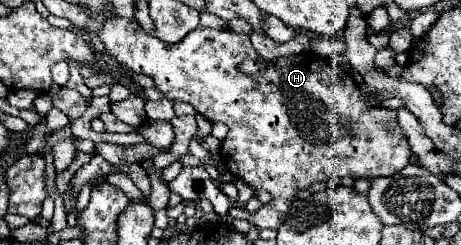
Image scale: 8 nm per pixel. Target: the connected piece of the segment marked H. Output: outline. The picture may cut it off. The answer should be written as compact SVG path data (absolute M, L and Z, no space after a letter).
M109 18L109 22L103 24L103 30L101 30L99 38L101 38L101 42L105 44L107 52L113 54L121 64L129 66L129 68L131 68L133 72L137 72L137 74L147 74L147 76L151 76L151 78L155 80L157 88L165 94L165 98L189 102L189 104L191 104L199 114L203 114L209 122L223 122L223 124L229 126L229 136L227 136L227 138L223 140L223 144L221 144L221 160L225 162L227 170L229 170L233 176L245 180L249 186L253 186L253 188L265 188L265 190L271 194L271 202L269 202L267 206L261 206L255 214L249 214L248 212L245 212L243 208L232 207L229 210L229 214L234 218L249 220L249 222L257 224L259 228L279 228L283 216L287 214L291 202L295 200L295 192L297 192L299 188L307 188L311 182L327 182L329 178L343 178L343 176L351 176L351 178L367 178L367 180L369 180L369 178L377 178L377 176L395 174L397 170L401 170L401 166L407 166L407 164L409 164L409 156L411 156L409 142L407 142L403 130L401 130L401 128L397 126L397 122L395 122L395 110L387 110L387 108L371 108L371 106L363 104L361 92L359 92L355 80L351 78L351 72L341 70L341 68L339 68L341 64L333 62L333 60L327 58L327 56L319 56L319 54L315 54L315 52L303 52L303 54L297 54L297 56L275 58L275 60L269 62L265 68L261 68L257 74L245 76L245 74L239 74L239 72L237 72L239 62L245 60L245 58L257 60L259 54L257 54L255 48L251 46L249 36L237 34L237 32L231 32L231 30L201 30L201 28L197 28L197 30L193 30L193 32L189 32L181 42L169 44L169 42L163 42L163 40L159 40L159 38L153 38L153 36L145 34L141 26L129 26L129 22L121 22L119 18Z

